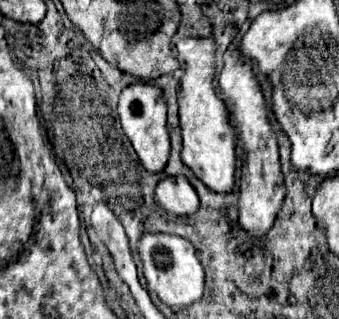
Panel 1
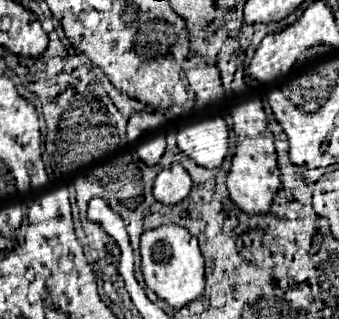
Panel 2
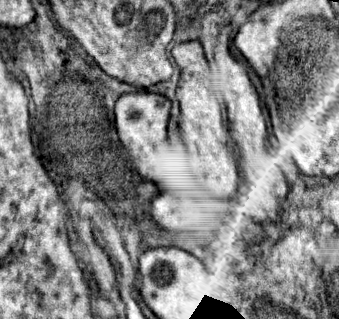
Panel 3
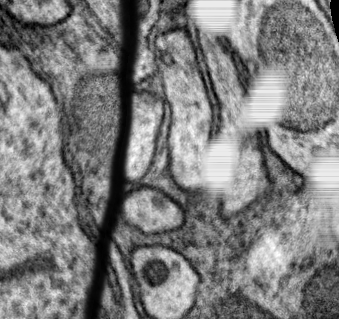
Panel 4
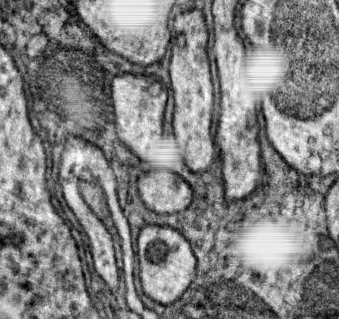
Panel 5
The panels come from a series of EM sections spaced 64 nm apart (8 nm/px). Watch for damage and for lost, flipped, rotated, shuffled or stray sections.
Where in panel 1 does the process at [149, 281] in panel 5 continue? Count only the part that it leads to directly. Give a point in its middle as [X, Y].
[170, 265]

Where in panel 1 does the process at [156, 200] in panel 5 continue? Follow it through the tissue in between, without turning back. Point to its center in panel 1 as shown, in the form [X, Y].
[177, 195]

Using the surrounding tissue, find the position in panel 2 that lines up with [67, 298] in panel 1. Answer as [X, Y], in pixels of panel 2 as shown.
[66, 291]

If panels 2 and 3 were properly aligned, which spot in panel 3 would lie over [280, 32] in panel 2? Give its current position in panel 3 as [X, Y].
[269, 11]

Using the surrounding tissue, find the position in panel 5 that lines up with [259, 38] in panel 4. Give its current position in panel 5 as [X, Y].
[272, 25]

